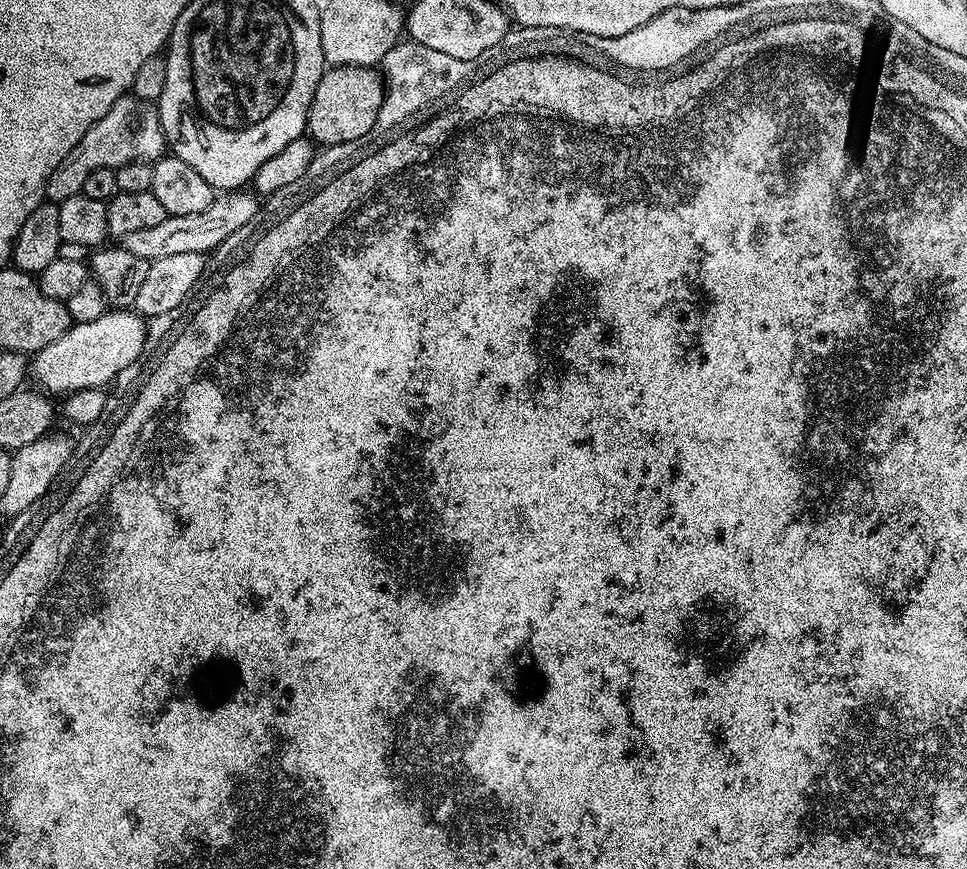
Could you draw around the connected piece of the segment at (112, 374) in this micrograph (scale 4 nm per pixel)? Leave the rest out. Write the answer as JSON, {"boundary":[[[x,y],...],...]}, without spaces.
{"boundary":[[[106,311],[94,318],[94,322],[73,323],[64,335],[35,353],[30,364],[31,375],[34,380],[36,376],[37,382],[45,389],[40,388],[48,394],[53,394],[59,388],[64,394],[87,388],[104,388],[123,374],[126,366],[137,360],[144,348],[145,335],[145,325],[135,311]]]}

